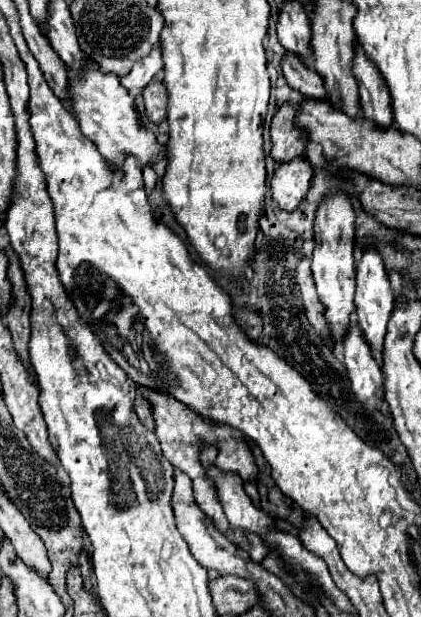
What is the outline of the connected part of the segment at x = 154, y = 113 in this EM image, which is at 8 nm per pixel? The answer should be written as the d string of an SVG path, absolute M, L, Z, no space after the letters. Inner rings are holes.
M153 80L143 90L145 100L145 114L151 124L159 124L165 120L165 106L167 106L167 90L159 80Z

